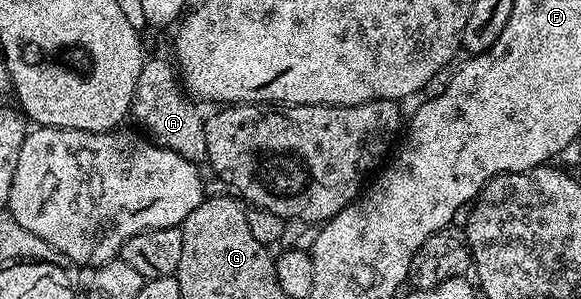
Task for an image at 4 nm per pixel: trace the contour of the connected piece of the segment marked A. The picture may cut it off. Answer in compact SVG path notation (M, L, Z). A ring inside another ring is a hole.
M160 58L147 59L143 63L130 103L131 119L135 120L139 129L144 128L142 130L145 135L154 144L198 164L206 157L207 138L205 119L196 107L198 106L184 95L171 63L169 65Z

